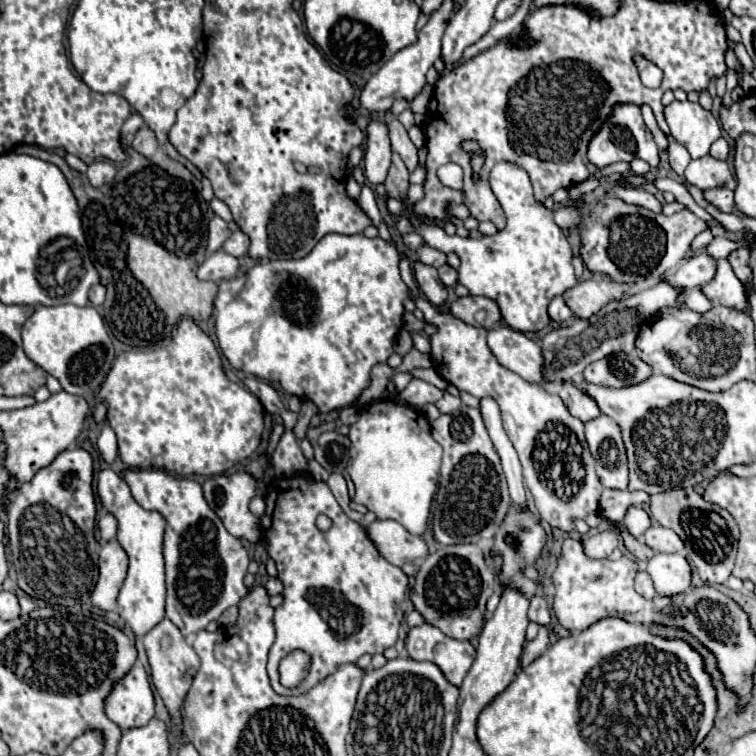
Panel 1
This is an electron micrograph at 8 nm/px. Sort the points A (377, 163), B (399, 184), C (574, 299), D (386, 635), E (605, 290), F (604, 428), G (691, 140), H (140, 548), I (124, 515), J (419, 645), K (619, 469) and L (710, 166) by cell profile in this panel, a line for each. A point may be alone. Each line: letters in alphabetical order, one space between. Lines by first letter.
A
B
C E
D
F K
G
H I
J
L

